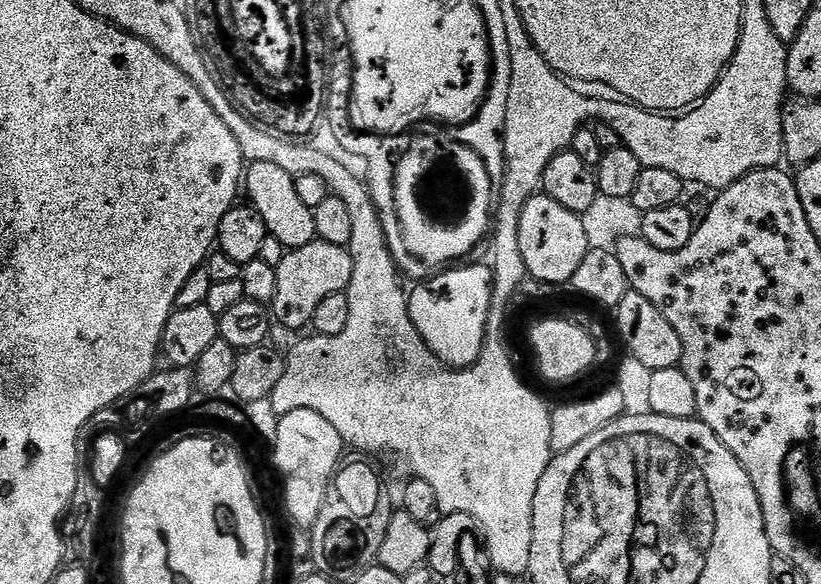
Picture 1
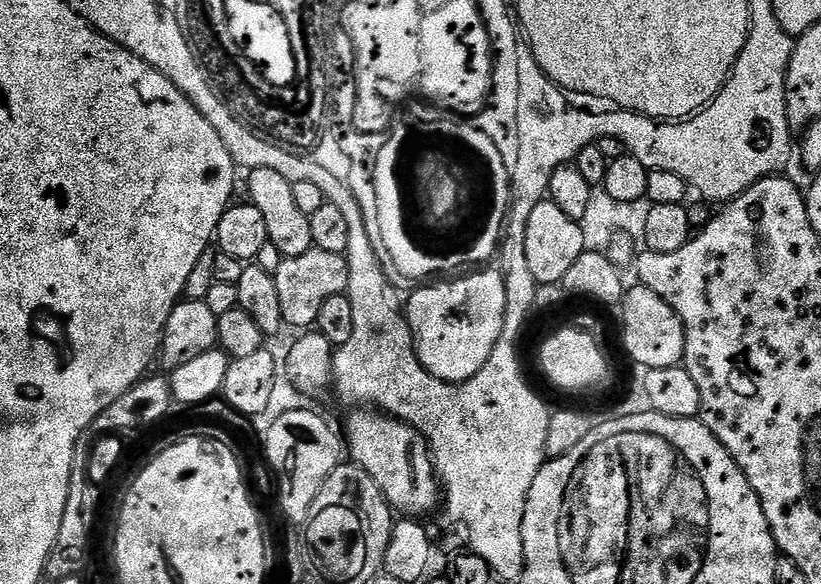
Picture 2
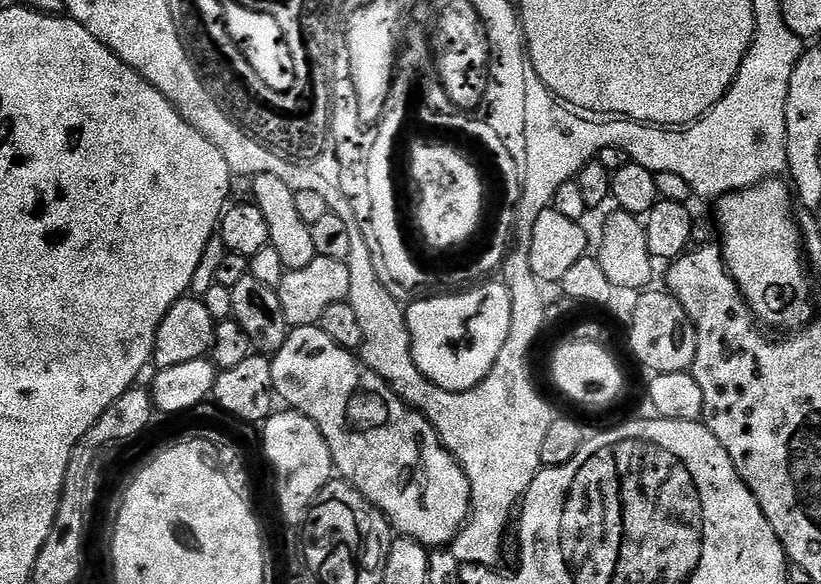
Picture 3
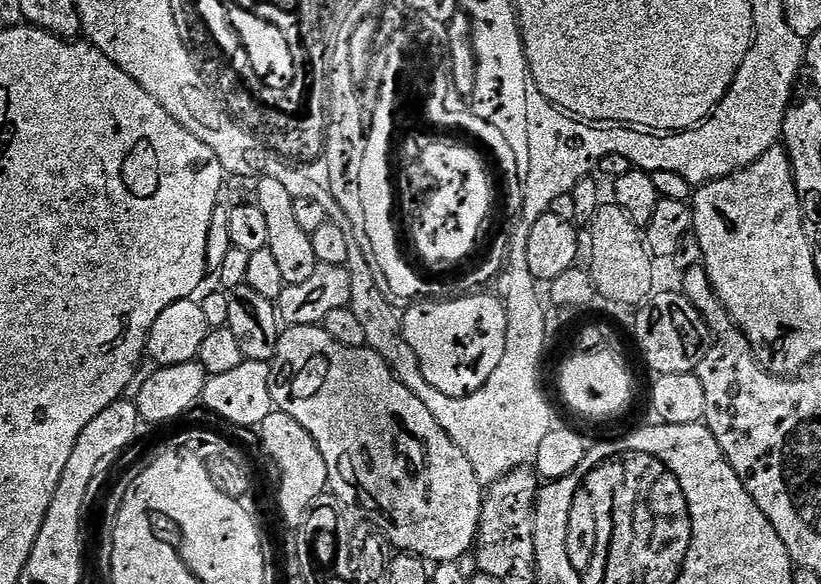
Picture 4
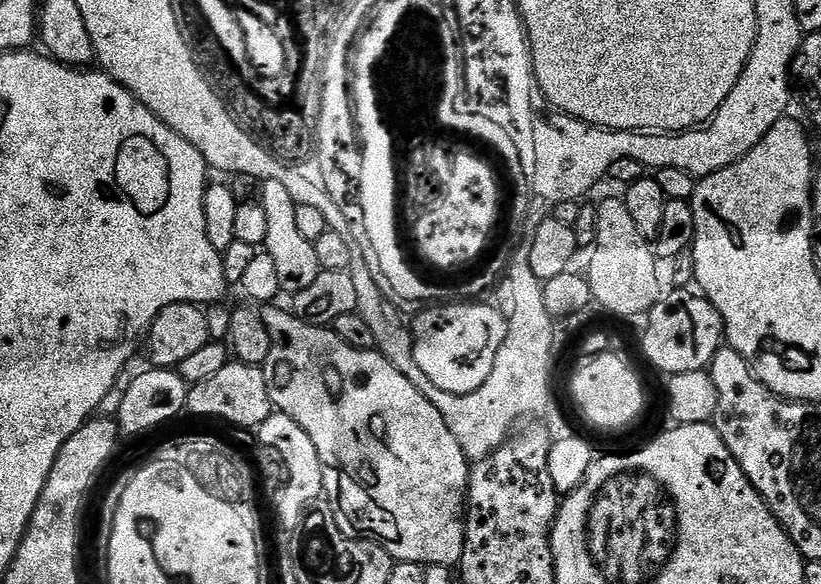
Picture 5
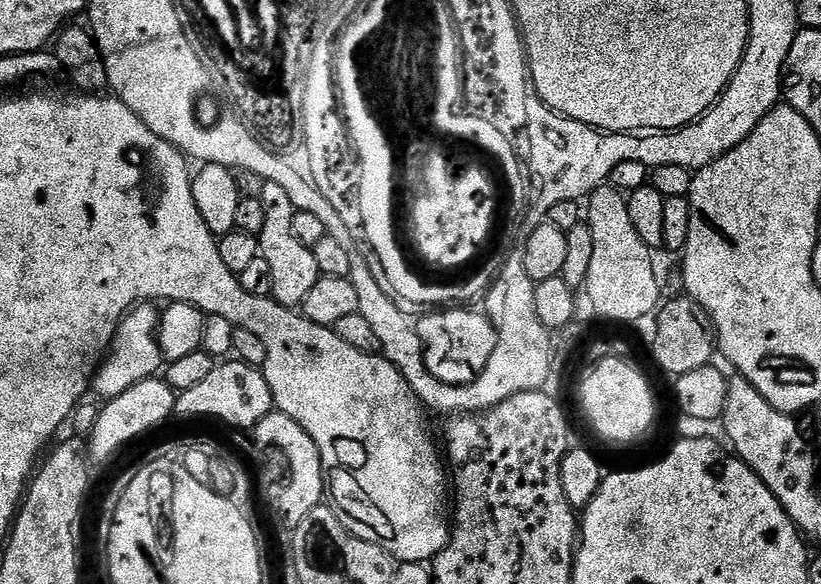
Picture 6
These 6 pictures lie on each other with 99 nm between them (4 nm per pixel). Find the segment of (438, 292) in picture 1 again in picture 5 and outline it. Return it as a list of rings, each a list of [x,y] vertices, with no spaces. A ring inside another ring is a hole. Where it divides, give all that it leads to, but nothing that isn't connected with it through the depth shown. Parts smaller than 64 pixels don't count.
[[[464,302],[430,307],[413,317],[410,324],[415,362],[434,386],[454,394],[474,393],[481,388],[508,333],[508,320],[495,305],[460,303]]]

